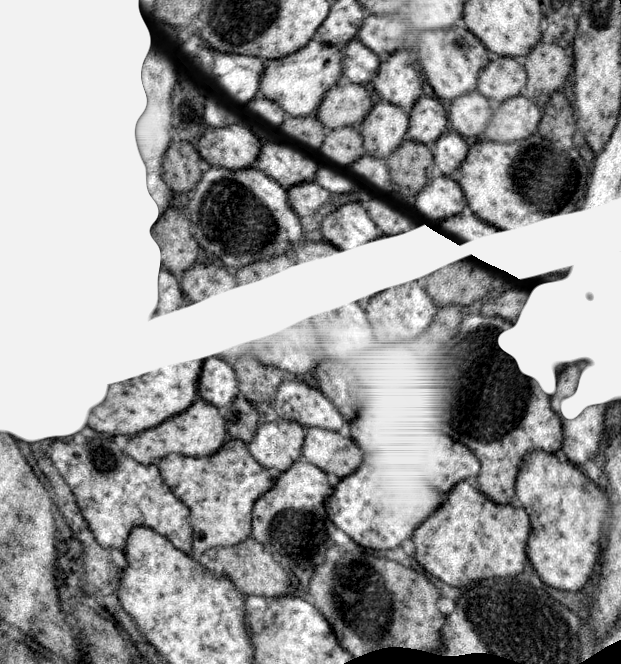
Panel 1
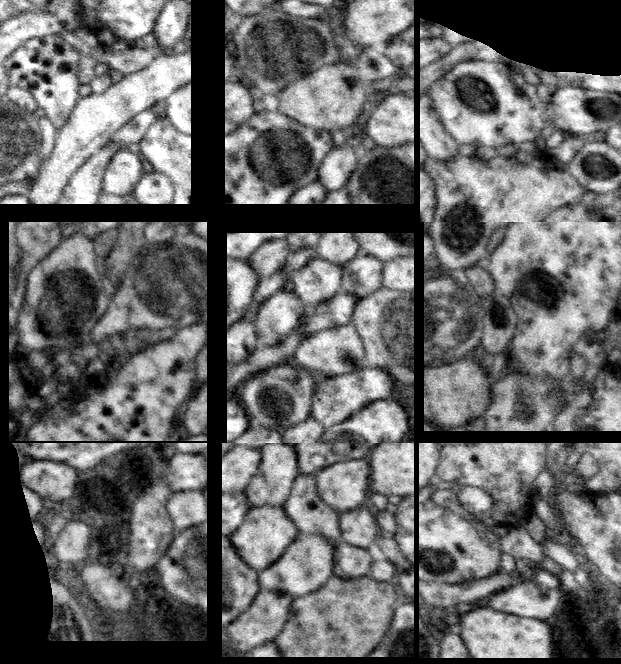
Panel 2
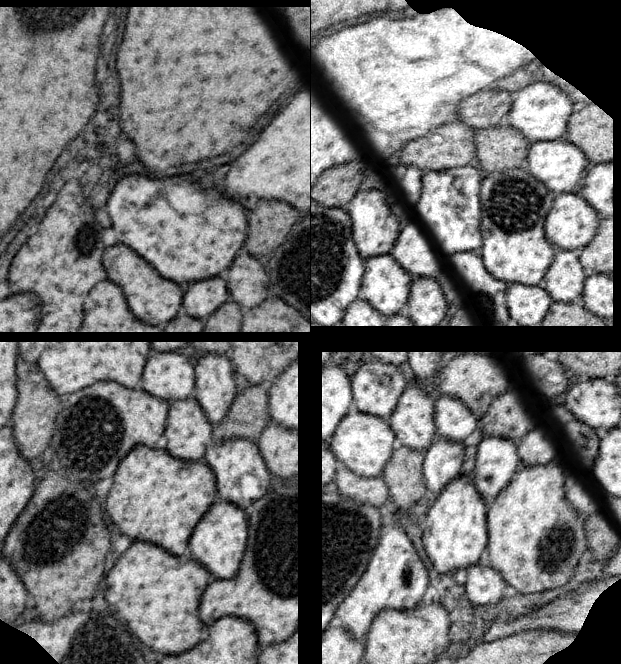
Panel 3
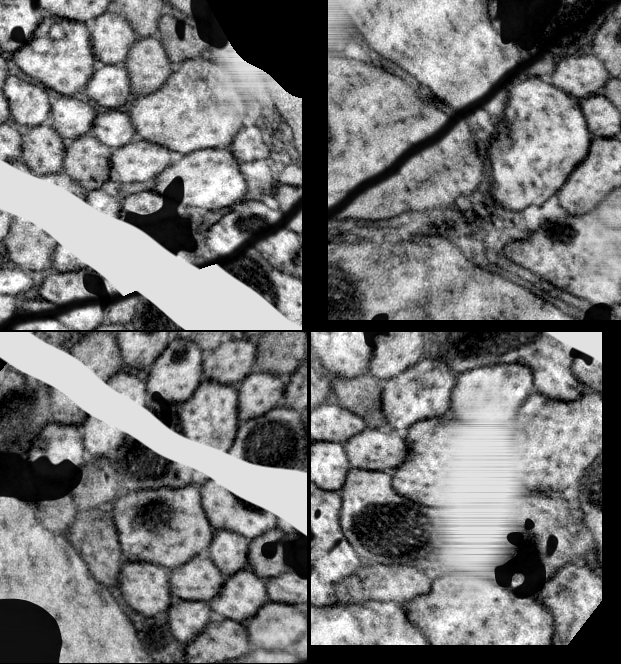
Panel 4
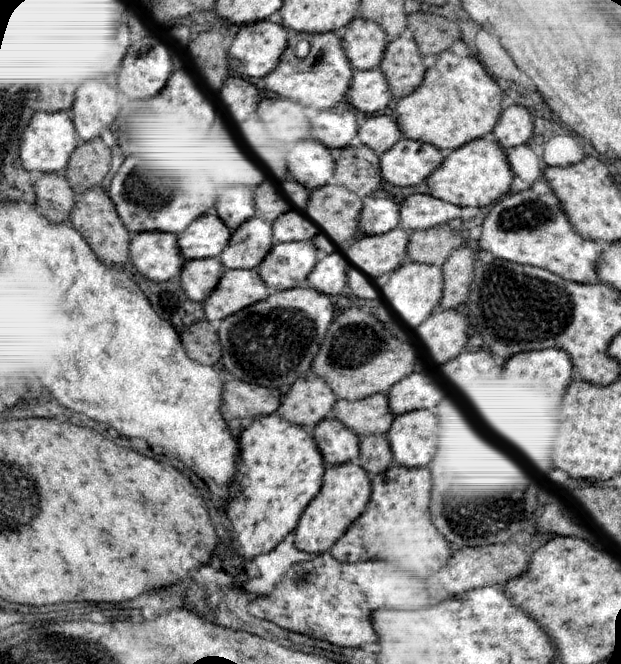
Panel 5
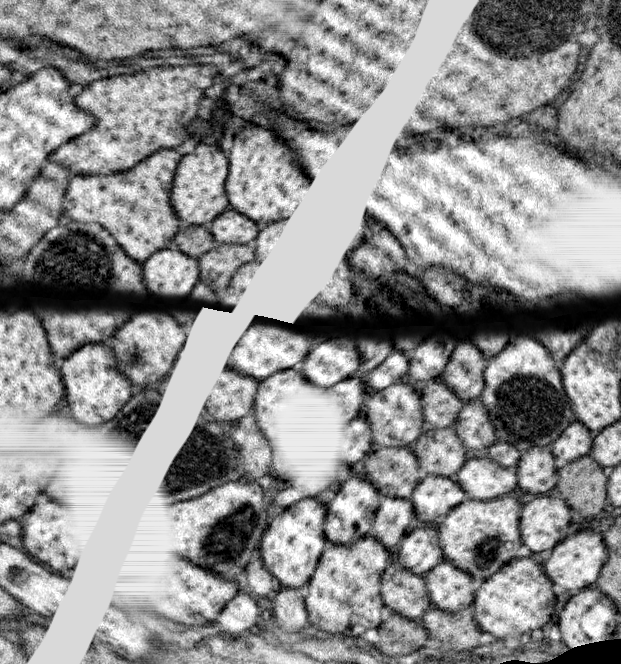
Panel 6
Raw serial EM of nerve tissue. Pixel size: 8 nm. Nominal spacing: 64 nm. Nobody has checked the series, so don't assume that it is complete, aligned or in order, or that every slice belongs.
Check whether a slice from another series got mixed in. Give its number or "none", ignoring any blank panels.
2

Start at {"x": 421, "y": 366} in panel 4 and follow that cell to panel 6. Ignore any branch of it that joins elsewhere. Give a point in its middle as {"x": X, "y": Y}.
{"x": 143, "y": 351}

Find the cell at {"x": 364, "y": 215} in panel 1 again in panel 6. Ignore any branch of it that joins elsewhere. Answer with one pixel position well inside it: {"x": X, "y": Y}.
{"x": 329, "y": 362}

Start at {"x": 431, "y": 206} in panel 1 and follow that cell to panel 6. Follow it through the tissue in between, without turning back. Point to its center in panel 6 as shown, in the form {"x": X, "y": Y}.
{"x": 351, "y": 513}

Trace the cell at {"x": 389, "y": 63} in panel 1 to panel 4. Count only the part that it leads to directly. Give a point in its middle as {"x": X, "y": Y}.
{"x": 30, "y": 105}

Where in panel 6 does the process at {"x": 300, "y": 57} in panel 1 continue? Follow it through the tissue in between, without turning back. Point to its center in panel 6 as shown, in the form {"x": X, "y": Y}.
{"x": 526, "y": 403}

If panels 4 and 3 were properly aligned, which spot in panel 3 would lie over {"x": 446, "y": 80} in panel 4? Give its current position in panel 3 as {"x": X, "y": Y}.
{"x": 288, "y": 128}

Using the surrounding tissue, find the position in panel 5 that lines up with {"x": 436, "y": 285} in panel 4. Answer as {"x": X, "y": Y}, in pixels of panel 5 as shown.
{"x": 179, "y": 648}

